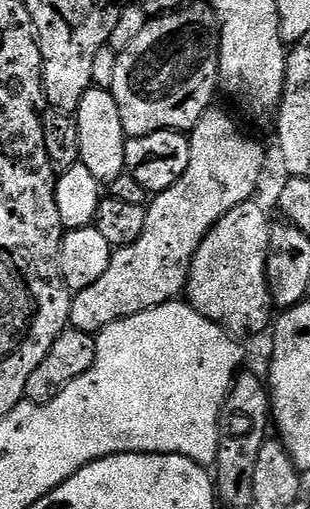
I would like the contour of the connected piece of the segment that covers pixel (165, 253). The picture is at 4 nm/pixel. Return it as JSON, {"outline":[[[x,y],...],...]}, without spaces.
{"outline":[[[218,106],[208,108],[207,113],[197,122],[197,126],[192,128],[190,133],[191,145],[189,146],[189,166],[185,170],[185,174],[181,174],[181,178],[177,178],[177,182],[173,182],[173,186],[169,186],[169,190],[158,193],[146,205],[147,217],[145,218],[145,230],[141,230],[141,238],[137,238],[137,242],[133,242],[124,248],[116,248],[111,253],[111,261],[109,262],[109,270],[105,270],[105,274],[101,274],[101,278],[97,278],[97,282],[93,282],[93,286],[89,286],[85,290],[74,293],[71,301],[71,322],[70,327],[98,334],[103,329],[108,328],[113,322],[129,318],[133,314],[141,314],[145,310],[153,310],[162,304],[168,304],[170,300],[182,297],[187,287],[187,279],[189,278],[189,270],[193,258],[197,254],[197,246],[201,246],[201,242],[205,238],[205,234],[209,234],[209,230],[213,230],[213,226],[217,222],[221,222],[221,218],[225,218],[225,214],[229,214],[229,210],[233,210],[233,206],[241,206],[246,200],[252,199],[259,188],[259,179],[263,176],[263,148],[251,136],[246,136],[239,129],[239,124],[227,112],[222,112]]]}

